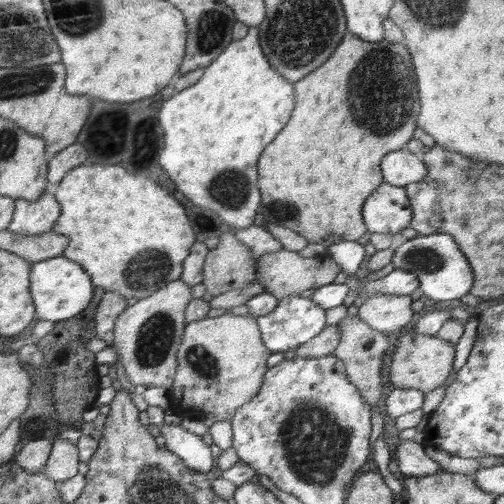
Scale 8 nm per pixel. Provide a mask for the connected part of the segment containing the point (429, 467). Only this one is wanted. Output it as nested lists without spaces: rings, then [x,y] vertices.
[[[412,439],[402,440],[393,455],[404,475],[426,476],[443,471],[439,464],[424,452],[424,447]]]

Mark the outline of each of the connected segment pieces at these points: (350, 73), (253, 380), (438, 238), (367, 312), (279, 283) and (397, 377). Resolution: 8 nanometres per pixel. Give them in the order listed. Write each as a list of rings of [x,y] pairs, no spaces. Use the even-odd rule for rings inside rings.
[[[354,34],[346,35],[346,40],[342,40],[342,48],[338,48],[338,52],[334,52],[334,60],[330,60],[330,64],[324,64],[322,68],[318,68],[318,72],[314,72],[314,76],[306,76],[306,80],[302,80],[302,84],[294,84],[294,94],[296,94],[296,108],[294,108],[288,124],[264,148],[260,160],[258,160],[258,172],[262,172],[262,180],[258,180],[258,184],[262,184],[262,216],[268,223],[274,222],[274,224],[280,224],[280,226],[286,226],[286,228],[298,232],[309,243],[322,243],[329,247],[331,244],[343,240],[358,241],[358,238],[366,232],[364,222],[362,222],[362,204],[376,188],[385,182],[384,173],[381,171],[382,160],[385,159],[386,154],[405,147],[412,140],[412,134],[416,130],[416,118],[410,118],[410,114],[414,112],[414,106],[420,106],[420,102],[418,102],[416,74],[412,68],[410,54],[404,48],[404,42],[388,43],[385,40],[369,42],[361,40]]]
[[[228,310],[218,317],[188,323],[177,350],[178,366],[170,388],[172,403],[168,414],[174,418],[182,410],[196,408],[202,414],[214,414],[214,422],[232,420],[236,409],[250,402],[260,390],[269,370],[270,355],[271,352],[261,339],[261,329],[254,316],[234,315]]]
[[[446,233],[417,235],[398,246],[392,257],[392,266],[396,269],[413,272],[419,282],[423,294],[443,303],[445,300],[456,300],[470,293],[474,282],[473,270],[466,255],[458,248],[457,241]]]
[[[374,294],[363,301],[357,315],[373,329],[390,335],[404,328],[412,320],[412,304],[410,295]]]
[[[285,248],[262,255],[255,263],[255,267],[255,280],[263,286],[264,293],[272,294],[278,300],[300,295],[310,288],[317,289],[327,284],[334,284],[334,280],[338,280],[338,276],[342,276],[342,271],[344,272],[344,268],[327,253],[306,258]]]
[[[416,329],[401,336],[392,352],[392,362],[387,368],[389,389],[414,388],[428,393],[438,386],[443,386],[452,372],[454,346],[436,335],[422,334]]]

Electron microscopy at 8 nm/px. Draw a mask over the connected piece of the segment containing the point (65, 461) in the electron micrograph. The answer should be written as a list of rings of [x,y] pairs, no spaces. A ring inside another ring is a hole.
[[[59,437],[53,442],[51,453],[43,472],[52,480],[63,483],[76,476],[78,470],[78,447]]]

